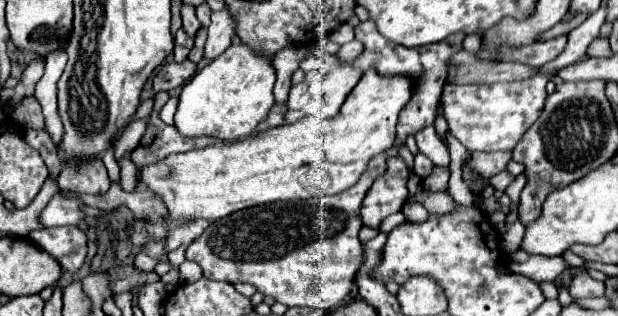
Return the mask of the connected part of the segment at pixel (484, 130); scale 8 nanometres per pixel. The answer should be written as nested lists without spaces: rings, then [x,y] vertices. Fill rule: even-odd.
[[[530,77],[528,81],[510,81],[494,85],[458,85],[447,83],[441,95],[444,117],[450,135],[468,151],[512,151],[516,141],[540,117],[546,99],[548,77]]]

